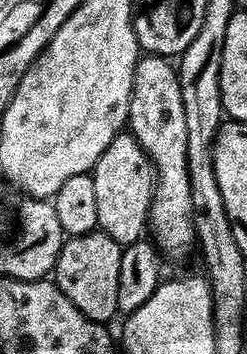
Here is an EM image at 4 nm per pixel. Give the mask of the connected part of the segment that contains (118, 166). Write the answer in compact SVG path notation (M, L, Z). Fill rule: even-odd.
M130 134L116 136L105 154L97 158L89 175L93 178L97 197L98 231L113 238L120 246L136 244L145 232L145 217L153 191L153 168L142 146Z

